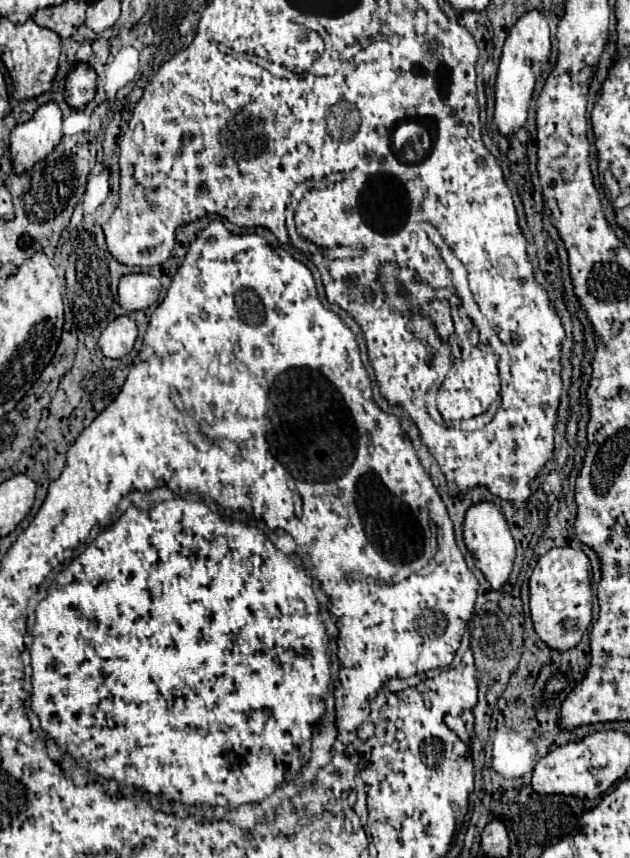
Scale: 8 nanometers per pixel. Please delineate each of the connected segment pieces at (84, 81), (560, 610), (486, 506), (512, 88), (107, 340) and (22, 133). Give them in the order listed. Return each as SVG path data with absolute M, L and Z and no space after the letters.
M76 63L66 77L66 101L70 107L80 109L94 99L96 71L88 63Z
M556 547L542 555L530 577L530 617L538 637L554 651L574 649L592 621L590 561L582 549Z
M482 501L476 505L470 505L464 515L464 543L468 551L472 553L476 567L486 575L490 585L494 589L500 589L512 571L512 561L516 555L514 539L510 535L510 527L506 523L506 517L502 513L502 507L490 501Z
M530 11L524 17L516 21L516 25L510 29L500 63L498 63L498 75L496 75L496 107L494 107L494 123L498 131L504 137L510 137L522 129L526 123L526 113L530 107L534 83L538 75L548 67L548 57L550 57L550 29L548 21L542 13Z
M126 315L116 317L100 335L100 349L106 357L112 359L120 359L124 355L128 355L134 347L134 341L138 337L138 327L132 319L128 319Z
M48 101L36 109L36 113L30 117L30 121L20 123L10 133L10 153L12 153L12 165L16 173L28 171L36 161L46 157L62 139L62 109L58 103Z

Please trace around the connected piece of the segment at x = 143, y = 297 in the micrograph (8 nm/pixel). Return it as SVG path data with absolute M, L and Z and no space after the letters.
M130 273L120 279L118 303L126 311L148 309L158 301L160 281L148 273Z

